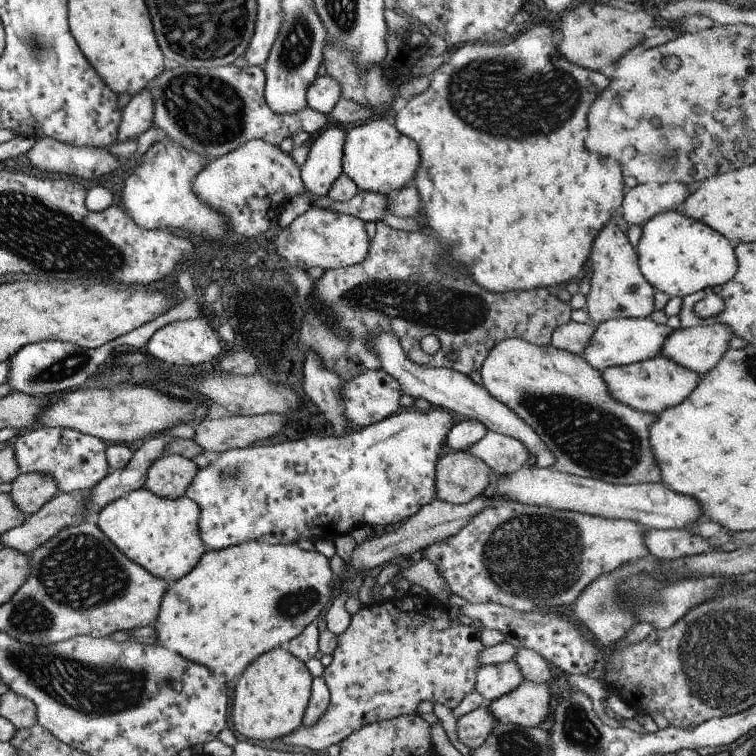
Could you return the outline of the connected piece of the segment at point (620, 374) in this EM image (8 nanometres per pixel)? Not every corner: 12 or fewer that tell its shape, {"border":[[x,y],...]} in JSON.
{"border":[[662,355],[606,368],[614,400],[654,415],[701,376]]}

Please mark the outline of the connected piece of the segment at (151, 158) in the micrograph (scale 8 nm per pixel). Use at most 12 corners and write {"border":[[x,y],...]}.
{"border":[[154,142],[122,190],[144,230],[222,238],[230,220],[192,192],[209,162]]}

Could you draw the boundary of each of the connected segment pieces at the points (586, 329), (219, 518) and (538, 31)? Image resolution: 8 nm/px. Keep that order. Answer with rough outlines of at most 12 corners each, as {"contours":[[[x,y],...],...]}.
{"contours":[[[593,323],[554,328],[551,346],[581,356]],[[450,411],[198,468],[210,551],[336,541],[436,499]],[[546,24],[397,108],[440,272],[580,274],[621,209]]]}

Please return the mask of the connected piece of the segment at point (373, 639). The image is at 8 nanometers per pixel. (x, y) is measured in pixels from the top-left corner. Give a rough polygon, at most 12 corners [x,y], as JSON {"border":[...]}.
{"border":[[429,594],[366,605],[322,674],[328,708],[280,740],[454,711],[478,627]]}

